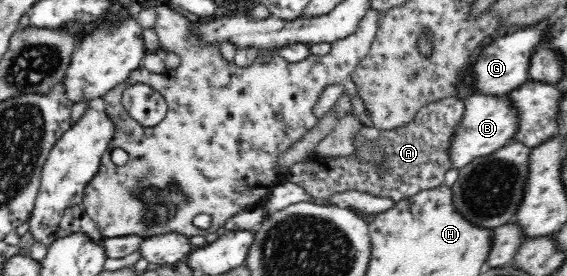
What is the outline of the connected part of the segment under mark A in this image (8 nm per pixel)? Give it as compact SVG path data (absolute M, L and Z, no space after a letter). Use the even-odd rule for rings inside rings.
M449 97L441 102L427 103L419 109L414 119L403 127L385 131L375 126L362 125L352 137L354 150L346 156L321 154L313 148L303 159L288 167L286 179L298 185L310 197L309 202L315 204L331 203L333 195L357 191L368 193L373 197L391 199L397 202L410 198L420 191L441 185L445 181L445 173L453 168L451 162L451 143L453 137L463 123L465 113L464 99ZM367 143L376 145L382 162L375 166L373 162L359 158L359 147Z

